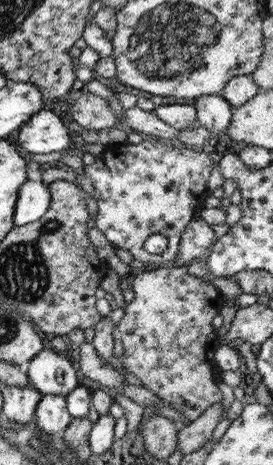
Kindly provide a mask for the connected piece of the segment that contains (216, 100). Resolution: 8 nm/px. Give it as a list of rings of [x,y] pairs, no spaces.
[[[220,94],[204,95],[194,100],[196,121],[209,131],[211,145],[225,143],[225,130],[231,119],[233,109]]]

